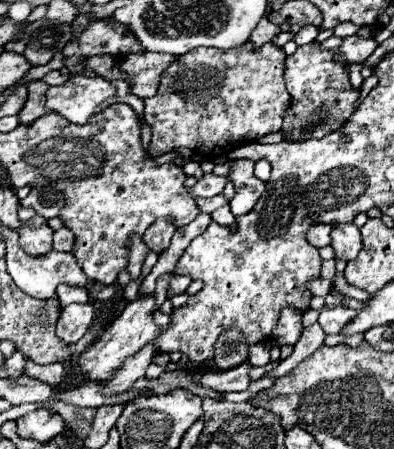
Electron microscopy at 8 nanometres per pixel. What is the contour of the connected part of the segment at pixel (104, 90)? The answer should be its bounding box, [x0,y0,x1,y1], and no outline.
[46,76,116,124]

